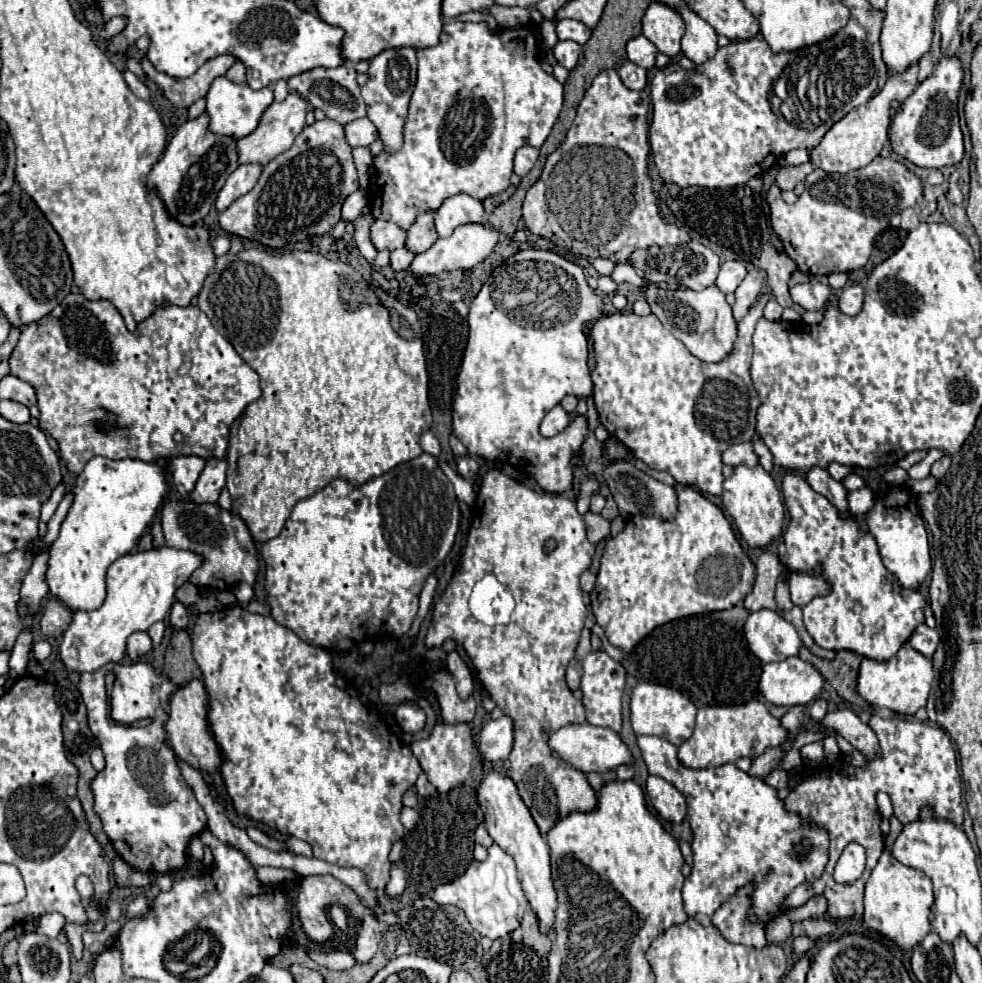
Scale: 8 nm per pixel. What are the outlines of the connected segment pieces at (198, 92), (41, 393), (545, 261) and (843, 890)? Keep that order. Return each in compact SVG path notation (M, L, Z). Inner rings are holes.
M217 56L207 60L193 76L189 78L171 78L167 74L161 74L153 68L153 64L147 58L141 58L141 66L145 74L159 86L163 96L175 106L175 108L189 108L193 102L203 98L209 90L209 84L213 78L223 76L231 66L235 58L233 56Z
M69 294L45 318L33 322L29 326L23 326L21 338L9 358L9 364L11 364L13 376L25 380L27 384L31 384L37 390L37 398L39 398L37 406L41 410L39 426L41 426L41 430L49 432L59 442L61 458L65 460L67 470L73 474L79 474L93 456L103 456L103 458L111 458L111 460L133 458L133 460L143 460L143 462L153 462L153 460L161 462L165 458L187 456L187 454L201 456L205 460L207 458L225 458L231 424L243 414L243 410L247 408L249 402L255 402L257 398L261 398L261 386L259 386L257 372L245 364L245 360L233 350L231 342L225 340L213 328L209 318L197 306L175 306L175 304L159 306L149 318L145 318L143 322L137 324L135 332L129 332L123 322L123 316L109 300L87 300L83 294Z
M523 250L493 270L469 306L469 338L453 400L453 434L467 446L469 454L477 454L485 460L501 460L519 470L531 468L531 476L549 494L563 494L573 486L575 464L571 458L579 456L583 460L581 446L587 434L543 438L539 424L547 410L559 404L567 394L587 398L593 392L587 366L589 326L601 316L603 298L589 288L583 270L553 252Z
M877 714L869 720L871 730L877 734L881 744L881 756L867 760L867 768L855 768L849 762L849 756L843 760L849 764L845 770L819 770L805 778L791 794L785 804L787 810L801 814L817 826L823 826L831 834L829 862L823 876L805 890L797 886L789 894L789 906L803 906L811 896L825 896L829 900L829 916L833 918L863 918L863 888L865 882L877 864L877 858L883 850L883 834L879 830L879 810L875 804L875 794L887 792L893 808L905 808L905 812L921 812L923 806L931 806L935 818L949 820L957 826L963 824L963 804L961 804L961 776L957 770L957 758L949 734L939 726L929 726L925 722L901 720L901 718L881 718ZM849 842L857 842L867 850L867 866L859 880L853 884L837 884L833 880L833 868Z

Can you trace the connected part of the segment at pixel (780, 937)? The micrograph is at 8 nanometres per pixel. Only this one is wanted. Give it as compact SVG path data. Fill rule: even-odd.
M781 914L781 918L775 918L773 922L769 922L769 926L765 928L765 934L767 934L767 942L783 942L791 936L791 928L793 928L793 922Z

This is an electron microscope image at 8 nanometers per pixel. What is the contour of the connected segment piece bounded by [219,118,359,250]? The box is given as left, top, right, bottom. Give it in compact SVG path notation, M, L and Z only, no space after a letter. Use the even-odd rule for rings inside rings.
M323 118L305 126L295 144L263 168L255 188L221 212L219 226L231 236L279 250L309 236L329 234L341 220L341 204L355 190L359 190L357 170L351 146L345 140L345 128L339 122Z

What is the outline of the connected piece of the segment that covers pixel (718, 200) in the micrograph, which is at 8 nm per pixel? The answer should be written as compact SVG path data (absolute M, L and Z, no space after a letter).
M751 178L747 184L737 186L737 188L727 188L727 190L707 190L707 188L683 188L677 198L673 198L669 210L675 216L675 220L701 236L707 236L711 242L735 252L741 260L753 264L759 270L767 272L767 282L771 286L771 292L775 300L783 308L793 308L799 314L805 310L793 304L789 298L787 282L791 278L791 272L795 270L795 262L785 254L777 252L775 246L771 246L771 228L767 224L767 214L765 214L765 198L763 198L763 182L761 178Z

